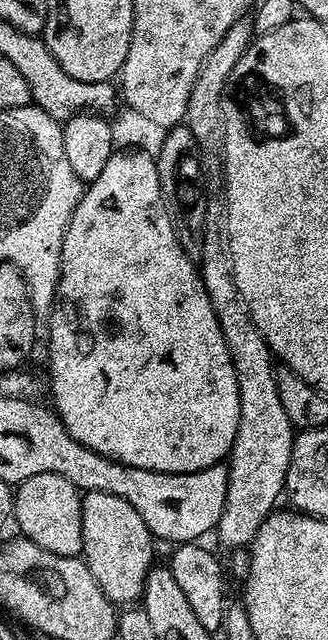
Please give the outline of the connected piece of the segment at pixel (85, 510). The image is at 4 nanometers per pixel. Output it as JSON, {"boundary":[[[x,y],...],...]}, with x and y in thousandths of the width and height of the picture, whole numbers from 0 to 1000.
{"boundary":[[[268,767],[250,773],[250,866],[293,914],[317,933],[351,945],[409,945],[430,938],[433,922],[470,873],[476,844],[427,802],[341,770]]]}

